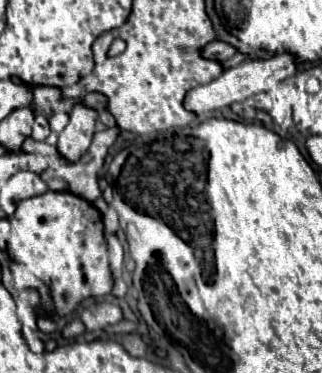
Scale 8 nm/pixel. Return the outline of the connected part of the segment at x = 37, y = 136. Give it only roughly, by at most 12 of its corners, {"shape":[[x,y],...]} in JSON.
{"shape":[[41,113],[35,117],[31,137],[45,141],[51,129]]}

